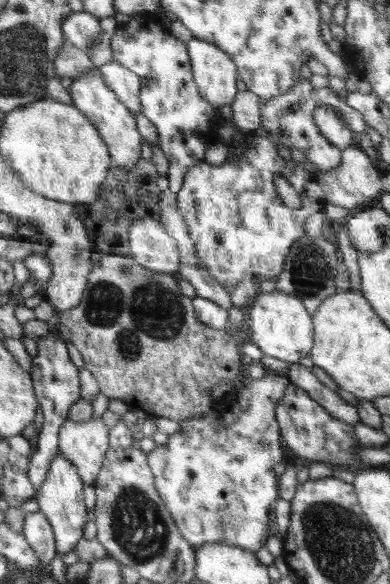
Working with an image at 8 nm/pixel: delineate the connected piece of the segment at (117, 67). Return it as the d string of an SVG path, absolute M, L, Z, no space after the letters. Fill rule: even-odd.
M116 60L99 67L103 81L117 98L135 115L142 112L140 105L140 79Z

